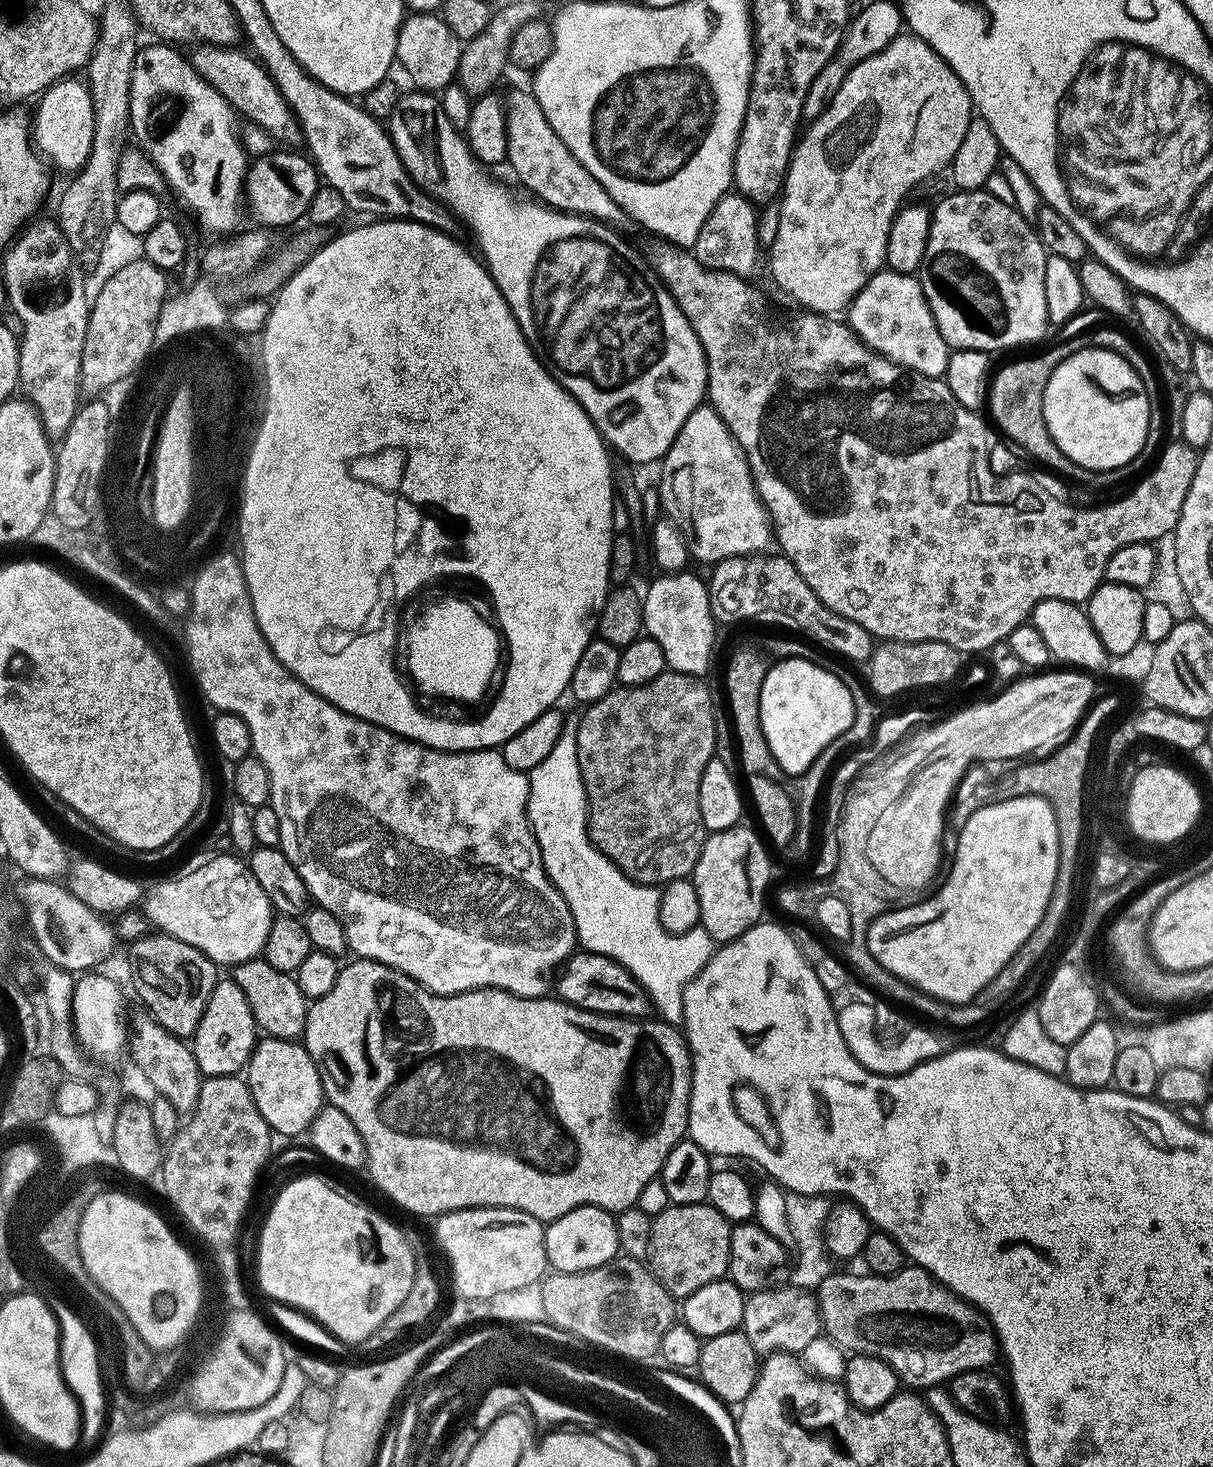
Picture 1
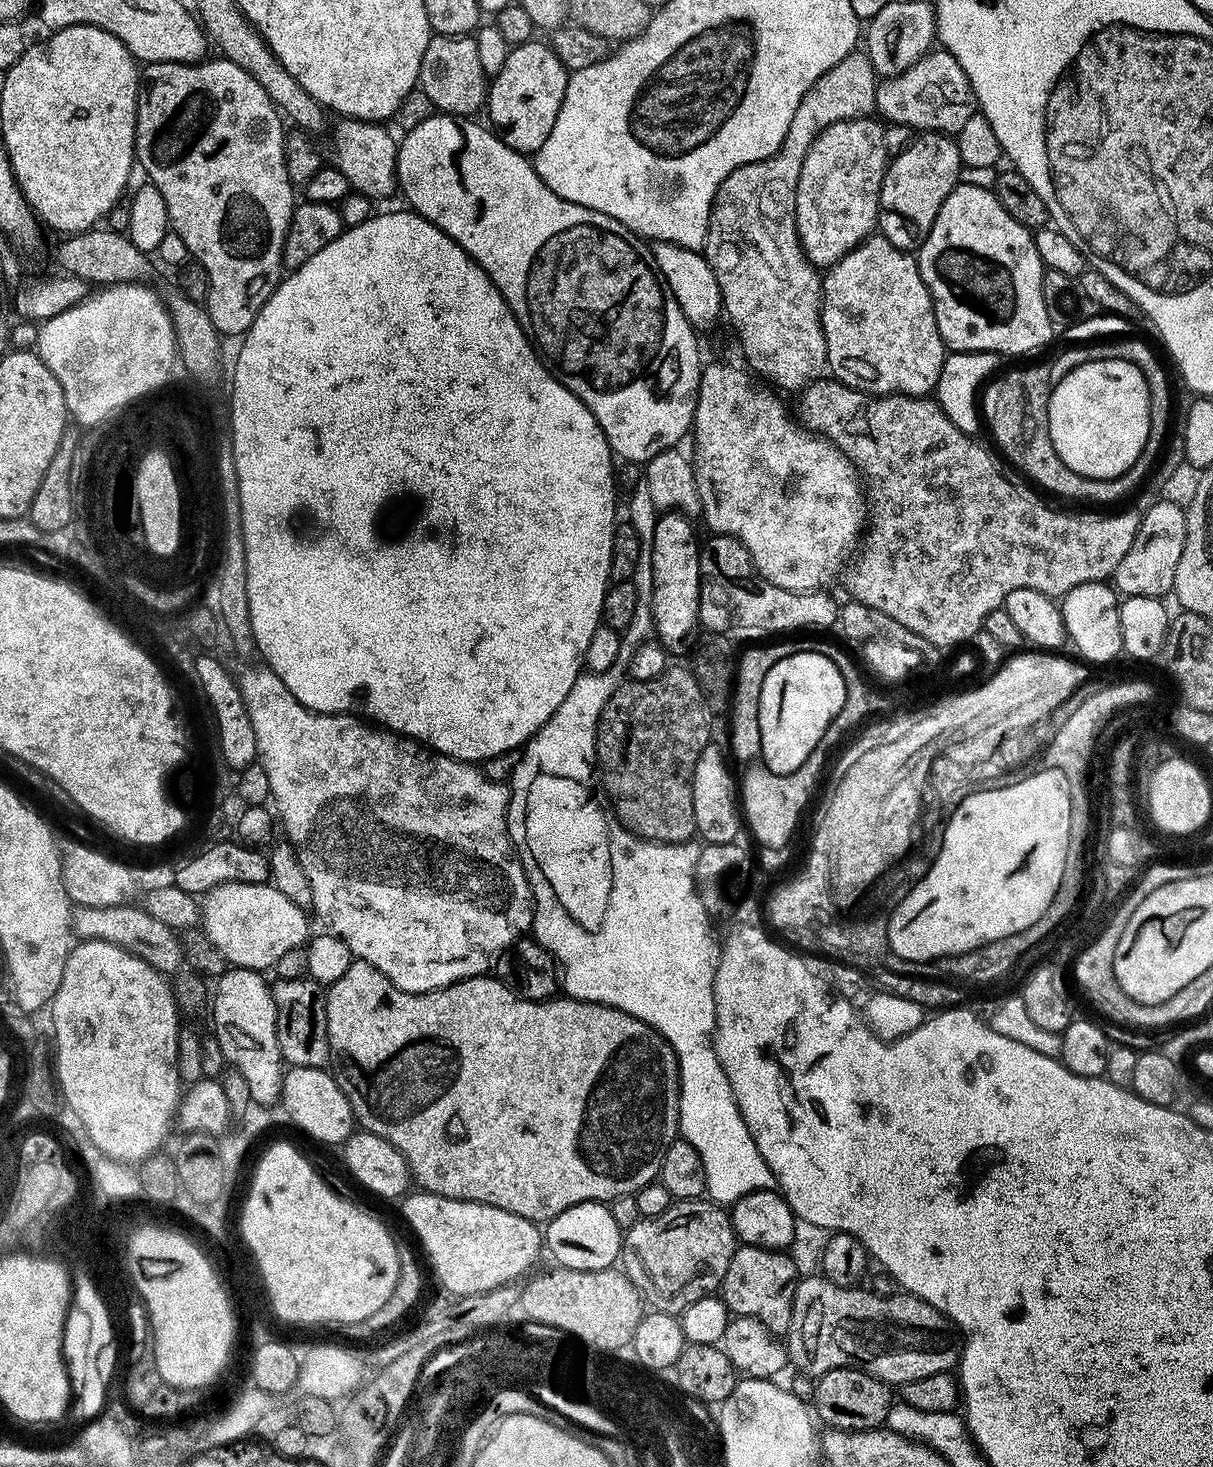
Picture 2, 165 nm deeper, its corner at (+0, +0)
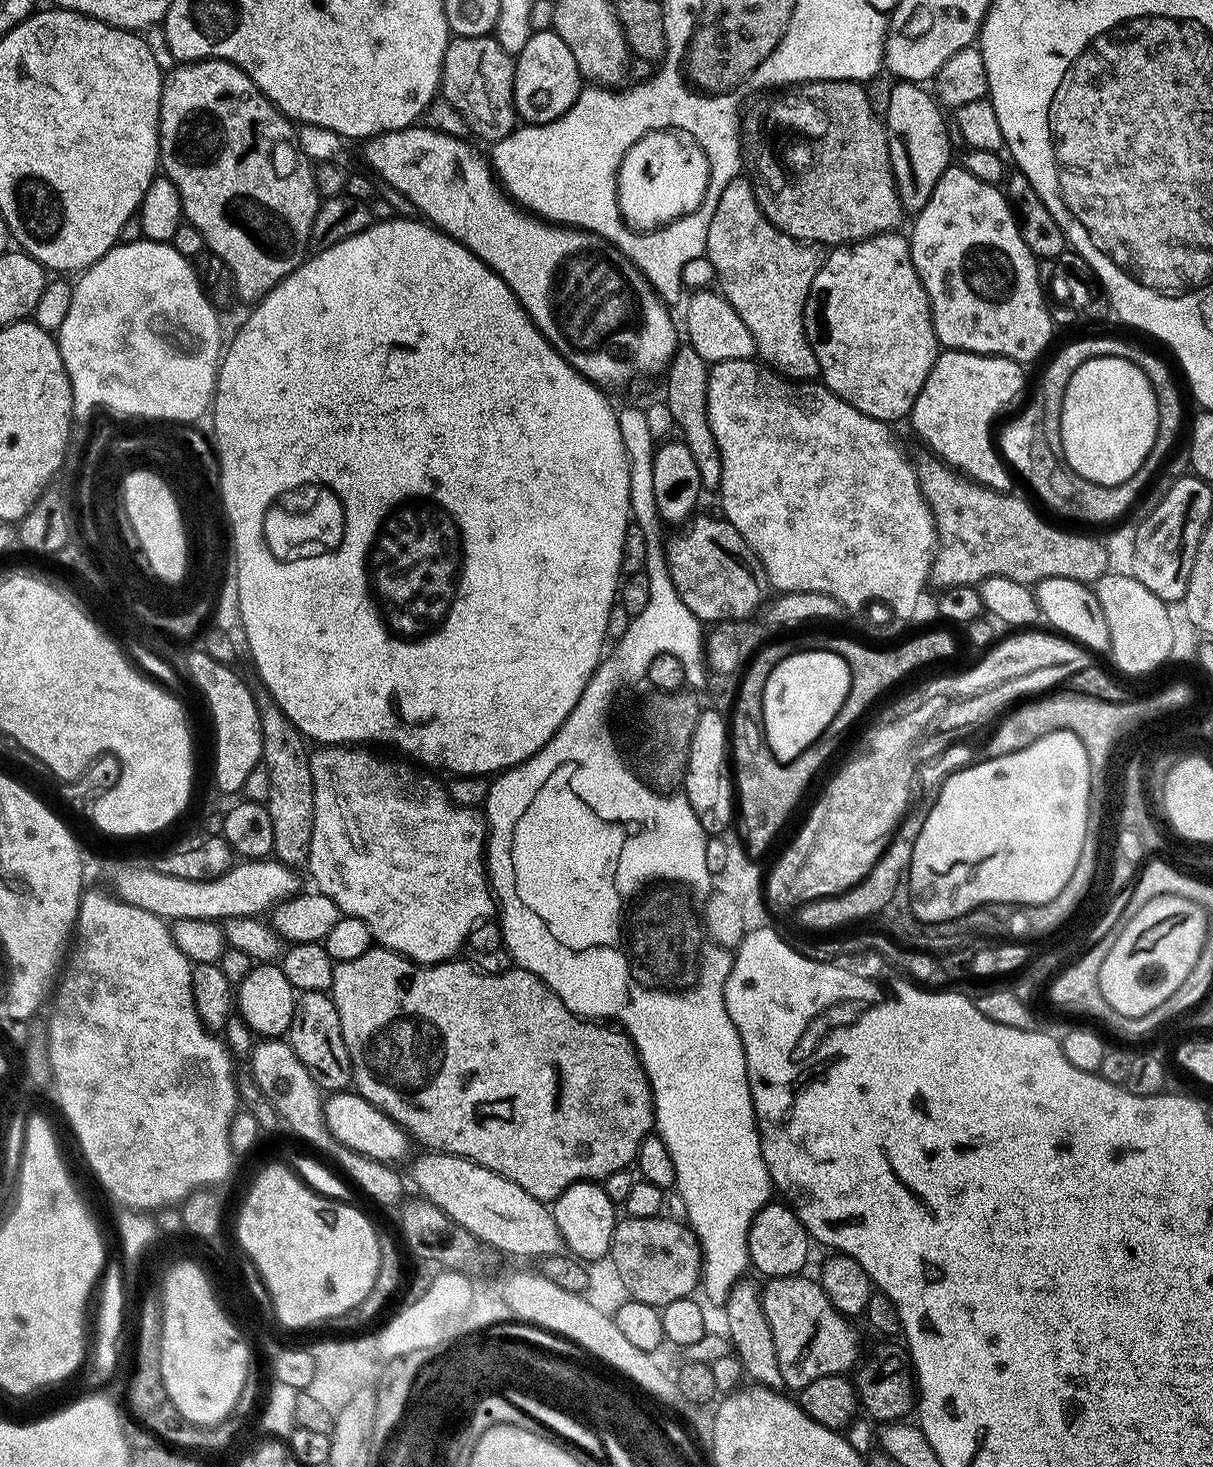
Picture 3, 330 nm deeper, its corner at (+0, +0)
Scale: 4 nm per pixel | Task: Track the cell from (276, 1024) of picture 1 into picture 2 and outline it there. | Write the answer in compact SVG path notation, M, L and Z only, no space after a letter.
M311 978L303 980L276 980L272 997L276 1003L276 1025L280 1058L293 1068L324 1068L330 1060L326 1034L326 992Z

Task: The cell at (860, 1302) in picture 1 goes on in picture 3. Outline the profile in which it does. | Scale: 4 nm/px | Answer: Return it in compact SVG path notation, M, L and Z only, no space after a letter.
M799 1274L769 1279L763 1285L760 1304L764 1308L766 1322L770 1322L770 1334L774 1334L774 1346L778 1350L778 1366L782 1370L785 1389L799 1390L824 1375L848 1374L857 1367L862 1353L860 1336L852 1325L855 1323L832 1305L830 1298L826 1298L826 1294L820 1289L819 1283L807 1281Z

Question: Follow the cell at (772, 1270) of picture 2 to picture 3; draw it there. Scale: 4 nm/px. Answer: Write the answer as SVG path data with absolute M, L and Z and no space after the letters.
M742 1278L730 1290L726 1302L722 1305L724 1324L728 1327L727 1339L734 1349L734 1355L740 1360L743 1375L749 1381L766 1388L777 1390L784 1388L782 1370L778 1366L778 1350L774 1346L774 1334L770 1334L770 1322L766 1322L764 1308L760 1304L761 1285L749 1278Z

